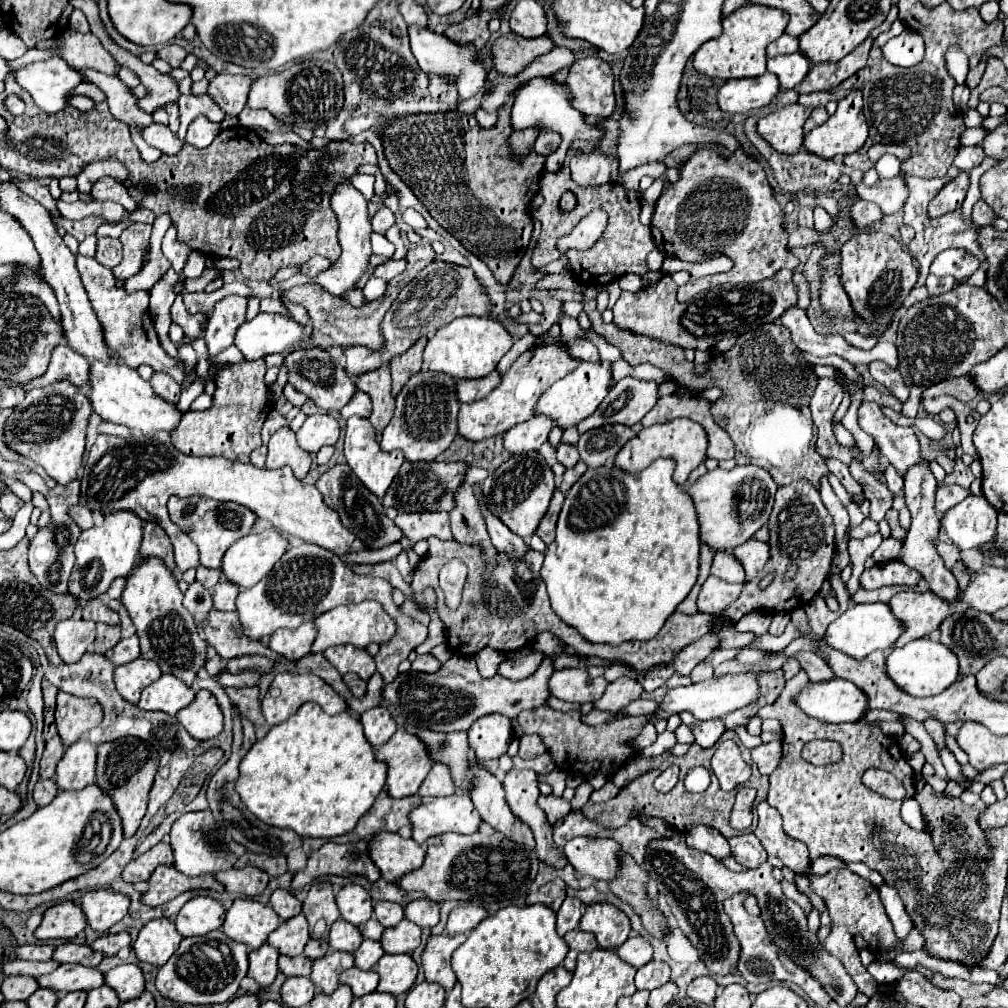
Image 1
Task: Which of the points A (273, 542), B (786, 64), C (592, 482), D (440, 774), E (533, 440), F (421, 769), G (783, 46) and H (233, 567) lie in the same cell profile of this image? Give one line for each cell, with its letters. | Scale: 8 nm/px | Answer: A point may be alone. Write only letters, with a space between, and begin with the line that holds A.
A H
B
C
D
E
F
G

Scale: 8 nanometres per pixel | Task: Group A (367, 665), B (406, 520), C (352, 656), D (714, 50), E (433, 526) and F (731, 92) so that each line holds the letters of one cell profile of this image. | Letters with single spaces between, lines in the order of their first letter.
A C
B E
D
F

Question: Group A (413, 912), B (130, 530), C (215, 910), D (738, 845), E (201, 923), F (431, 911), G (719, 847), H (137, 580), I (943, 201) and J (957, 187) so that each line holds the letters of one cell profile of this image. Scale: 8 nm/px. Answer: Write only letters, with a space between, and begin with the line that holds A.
A F
B
C E
D
G
H
I J

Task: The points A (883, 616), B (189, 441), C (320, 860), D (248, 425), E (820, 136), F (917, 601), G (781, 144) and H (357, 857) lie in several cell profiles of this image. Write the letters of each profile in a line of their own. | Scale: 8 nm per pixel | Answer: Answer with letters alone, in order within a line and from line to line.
A
B D
C H
E
F
G

